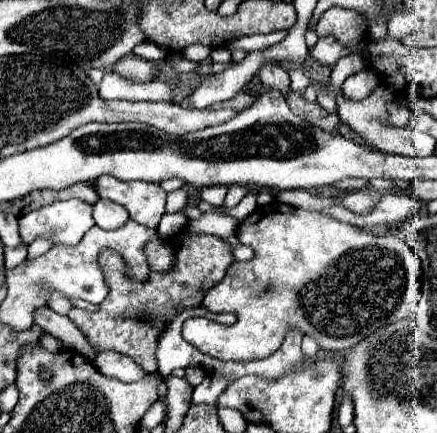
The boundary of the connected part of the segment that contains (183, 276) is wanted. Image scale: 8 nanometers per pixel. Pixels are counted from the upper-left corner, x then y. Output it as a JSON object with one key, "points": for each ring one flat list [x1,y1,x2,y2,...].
{"points":[[179,233,175,245,177,263,169,273,151,273,147,283,129,281,125,277,125,263,121,255,115,251,101,253,101,267,105,269,105,281,109,281,111,293,101,303,99,313,87,313,83,309,73,309,69,319,87,335,87,339,99,347,101,351,119,351,131,357,137,365,145,371,157,371,157,339,159,333,173,321,173,317,187,309,199,305,203,297,203,289,213,287,225,277,225,271,235,261,233,247,213,235,193,235,193,233]]}

